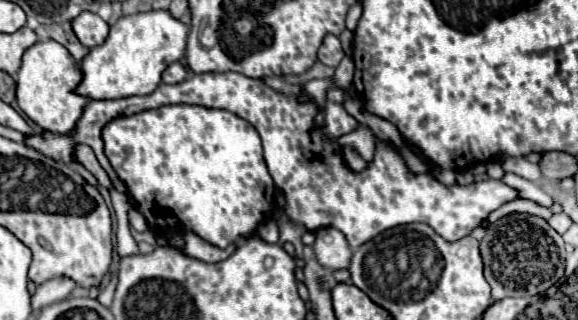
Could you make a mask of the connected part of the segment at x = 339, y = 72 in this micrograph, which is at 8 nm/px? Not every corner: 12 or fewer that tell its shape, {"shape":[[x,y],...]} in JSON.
{"shape":[[344,57],[330,79],[338,87],[350,87],[354,61]]}

